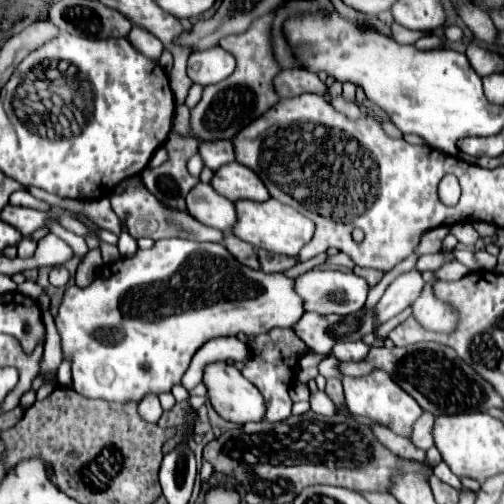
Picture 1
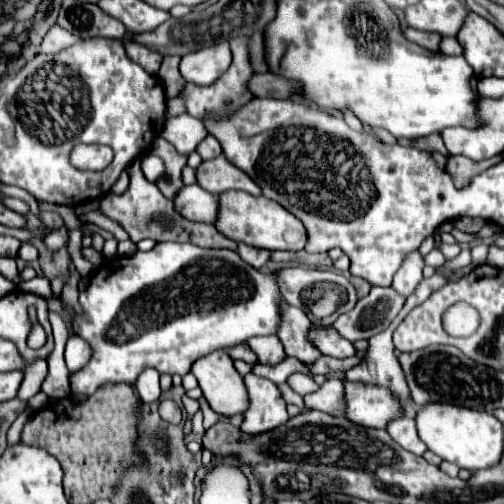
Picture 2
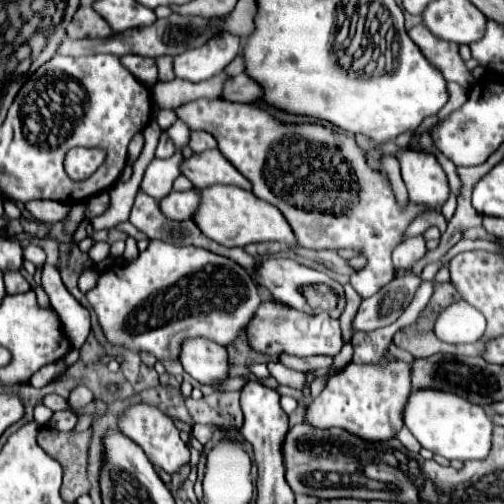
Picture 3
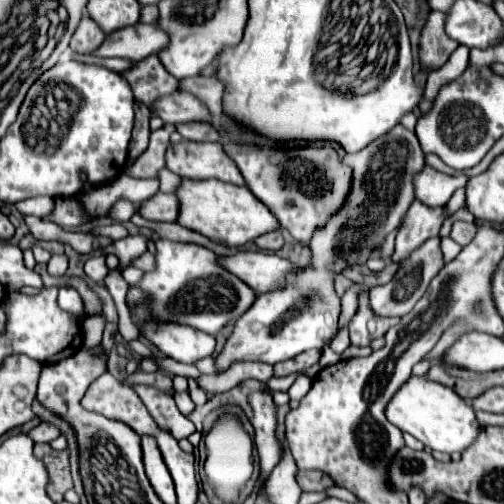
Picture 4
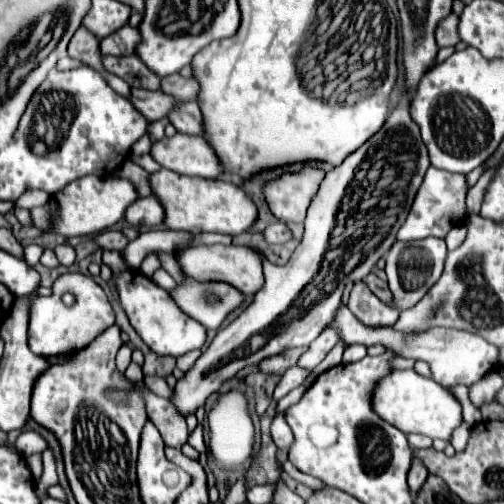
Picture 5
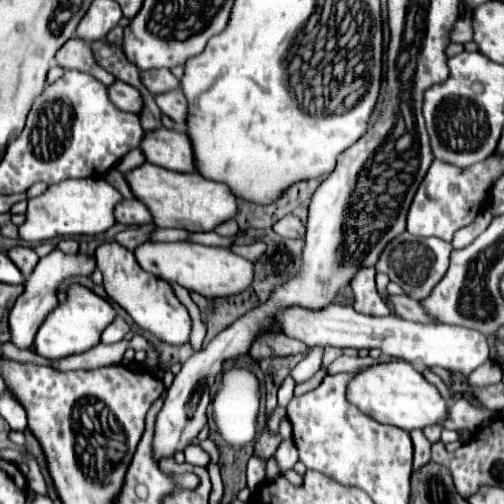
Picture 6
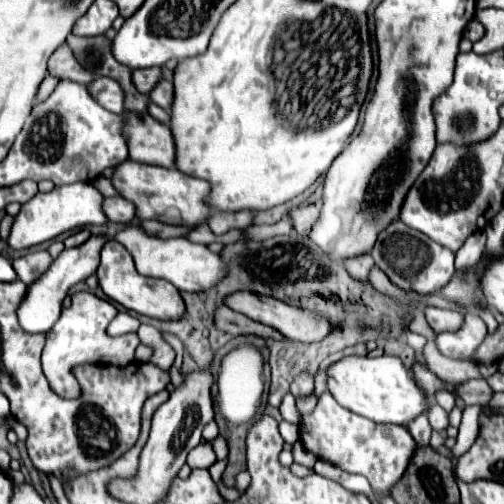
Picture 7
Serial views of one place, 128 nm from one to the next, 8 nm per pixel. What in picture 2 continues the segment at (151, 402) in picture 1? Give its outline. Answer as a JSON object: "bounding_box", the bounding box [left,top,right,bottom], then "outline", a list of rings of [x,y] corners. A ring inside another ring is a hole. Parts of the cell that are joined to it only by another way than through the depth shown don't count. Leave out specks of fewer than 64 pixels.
{"bounding_box":[136,368,160,402],"outline":[[[146,368],[136,378],[136,388],[140,392],[142,402],[156,402],[160,398],[160,384],[156,368]]]}

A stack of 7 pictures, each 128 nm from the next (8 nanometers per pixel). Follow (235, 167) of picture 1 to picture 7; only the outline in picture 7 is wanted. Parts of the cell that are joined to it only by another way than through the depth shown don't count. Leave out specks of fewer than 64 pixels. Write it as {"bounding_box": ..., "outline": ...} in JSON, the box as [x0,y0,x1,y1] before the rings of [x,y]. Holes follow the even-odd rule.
{"bounding_box":[124,112,176,168],"outline":[[[124,112],[128,120],[128,150],[134,162],[172,168],[176,150],[174,138],[166,124],[154,120],[150,114],[136,116],[136,112]]]}

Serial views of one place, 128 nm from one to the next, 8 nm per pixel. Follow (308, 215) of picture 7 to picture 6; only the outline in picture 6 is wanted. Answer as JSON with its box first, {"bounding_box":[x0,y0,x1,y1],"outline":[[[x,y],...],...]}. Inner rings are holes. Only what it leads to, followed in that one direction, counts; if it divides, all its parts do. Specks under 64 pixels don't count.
{"bounding_box":[274,214,306,238],"outline":[[[286,214],[282,220],[278,220],[274,224],[274,232],[278,232],[284,238],[304,238],[306,226],[302,224],[302,220],[298,216]]]}

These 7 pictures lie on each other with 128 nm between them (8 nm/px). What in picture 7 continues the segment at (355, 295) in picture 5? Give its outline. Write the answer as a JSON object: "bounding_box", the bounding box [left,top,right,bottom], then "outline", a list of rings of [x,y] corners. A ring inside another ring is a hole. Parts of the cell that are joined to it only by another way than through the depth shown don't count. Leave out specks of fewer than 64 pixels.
{"bounding_box":[344,254,374,280],"outline":[[[360,254],[360,256],[356,256],[356,258],[344,260],[344,266],[346,266],[346,270],[348,270],[354,278],[358,278],[358,280],[368,280],[368,272],[370,272],[370,268],[374,266],[374,260],[372,260],[370,254]]]}

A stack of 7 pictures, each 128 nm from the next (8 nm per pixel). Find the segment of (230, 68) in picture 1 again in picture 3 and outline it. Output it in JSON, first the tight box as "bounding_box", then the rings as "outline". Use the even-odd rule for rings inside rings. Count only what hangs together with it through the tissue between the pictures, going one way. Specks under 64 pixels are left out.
{"bounding_box":[174,32,240,82],"outline":[[[224,32],[224,36],[214,36],[208,44],[182,52],[174,56],[174,74],[182,80],[202,82],[218,72],[236,58],[240,52],[240,36]]]}

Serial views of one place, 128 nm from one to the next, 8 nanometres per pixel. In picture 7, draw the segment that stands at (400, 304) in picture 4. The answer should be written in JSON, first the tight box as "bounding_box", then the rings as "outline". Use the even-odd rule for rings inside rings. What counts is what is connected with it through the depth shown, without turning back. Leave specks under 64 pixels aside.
{"bounding_box":[370,220,454,294],"outline":[[[394,220],[384,232],[380,232],[374,248],[370,250],[376,266],[402,290],[414,290],[420,294],[438,292],[454,276],[454,252],[436,244],[432,238],[408,228],[404,222]]]}

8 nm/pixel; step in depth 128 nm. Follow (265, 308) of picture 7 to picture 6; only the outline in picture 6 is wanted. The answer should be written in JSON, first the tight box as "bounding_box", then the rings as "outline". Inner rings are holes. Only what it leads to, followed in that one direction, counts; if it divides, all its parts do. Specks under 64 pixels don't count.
{"bounding_box":[276,304,490,374],"outline":[[[330,304],[328,308],[310,312],[306,308],[280,308],[276,312],[276,320],[280,320],[282,334],[304,342],[308,348],[314,346],[338,346],[338,348],[380,348],[384,354],[402,358],[406,362],[422,362],[424,366],[442,366],[446,370],[456,370],[470,374],[480,364],[490,358],[488,342],[480,332],[472,332],[470,328],[448,326],[448,324],[418,324],[408,322],[398,316],[374,318],[356,312],[352,306]]]}

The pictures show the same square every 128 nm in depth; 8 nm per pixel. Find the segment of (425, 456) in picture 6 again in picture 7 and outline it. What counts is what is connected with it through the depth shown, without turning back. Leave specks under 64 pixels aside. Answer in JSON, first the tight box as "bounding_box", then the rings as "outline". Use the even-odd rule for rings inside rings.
{"bounding_box":[408,412,432,444],"outline":[[[424,412],[424,416],[418,416],[416,420],[412,420],[412,424],[408,426],[412,438],[418,442],[418,444],[428,444],[430,442],[430,432],[432,428],[428,426],[428,416]]]}

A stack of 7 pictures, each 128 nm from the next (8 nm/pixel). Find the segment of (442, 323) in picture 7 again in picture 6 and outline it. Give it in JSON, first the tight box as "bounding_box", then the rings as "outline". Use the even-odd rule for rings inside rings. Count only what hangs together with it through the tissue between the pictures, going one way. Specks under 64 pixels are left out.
{"bounding_box":[390,296,434,324],"outline":[[[390,296],[396,308],[396,314],[404,320],[412,320],[412,322],[424,322],[424,324],[432,324],[434,320],[428,320],[428,312],[424,312],[424,308],[420,308],[420,302],[408,298],[408,296]]]}

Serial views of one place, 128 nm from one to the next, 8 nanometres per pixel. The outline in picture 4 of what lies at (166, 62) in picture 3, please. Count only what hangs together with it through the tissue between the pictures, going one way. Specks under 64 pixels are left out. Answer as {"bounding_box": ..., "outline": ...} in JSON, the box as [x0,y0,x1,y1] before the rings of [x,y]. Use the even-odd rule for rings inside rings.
{"bounding_box":[122,56,178,116],"outline":[[[148,56],[128,70],[122,72],[128,80],[136,100],[145,104],[154,116],[153,102],[160,96],[171,94],[177,89],[178,80],[170,76],[156,56]]]}

